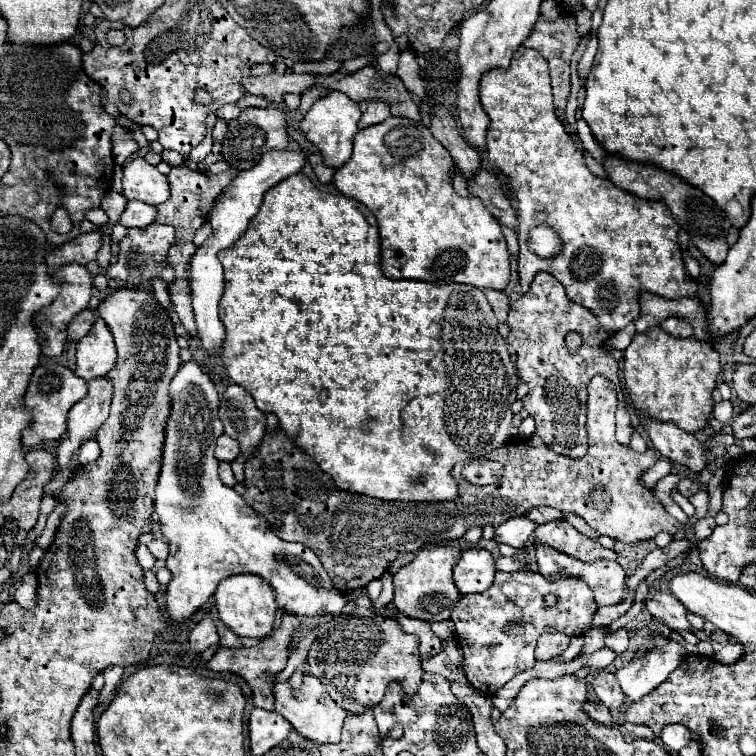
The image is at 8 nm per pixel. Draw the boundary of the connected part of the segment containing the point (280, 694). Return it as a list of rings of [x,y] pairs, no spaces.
[[[306,672],[300,688],[292,688],[288,680],[278,682],[274,686],[274,704],[276,704],[276,712],[282,714],[288,722],[292,722],[296,732],[300,732],[302,736],[306,736],[310,740],[316,740],[316,742],[338,742],[340,740],[340,730],[342,730],[346,710],[340,708],[326,694],[324,684],[316,676]]]

